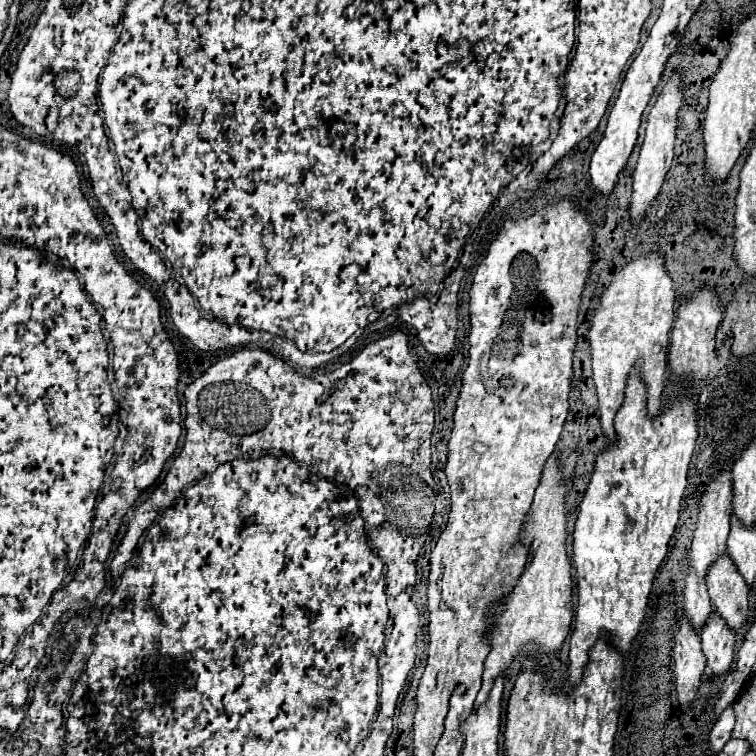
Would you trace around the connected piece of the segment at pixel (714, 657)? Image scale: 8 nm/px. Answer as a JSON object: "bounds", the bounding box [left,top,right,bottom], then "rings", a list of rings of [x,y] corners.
{"bounds":[700,614,736,676],"rings":[[[712,614],[706,626],[702,628],[700,638],[710,670],[718,676],[728,674],[732,670],[734,646],[736,646],[736,638],[730,632],[730,628],[726,628],[726,624],[722,624],[722,620],[718,620],[718,616]]]}

